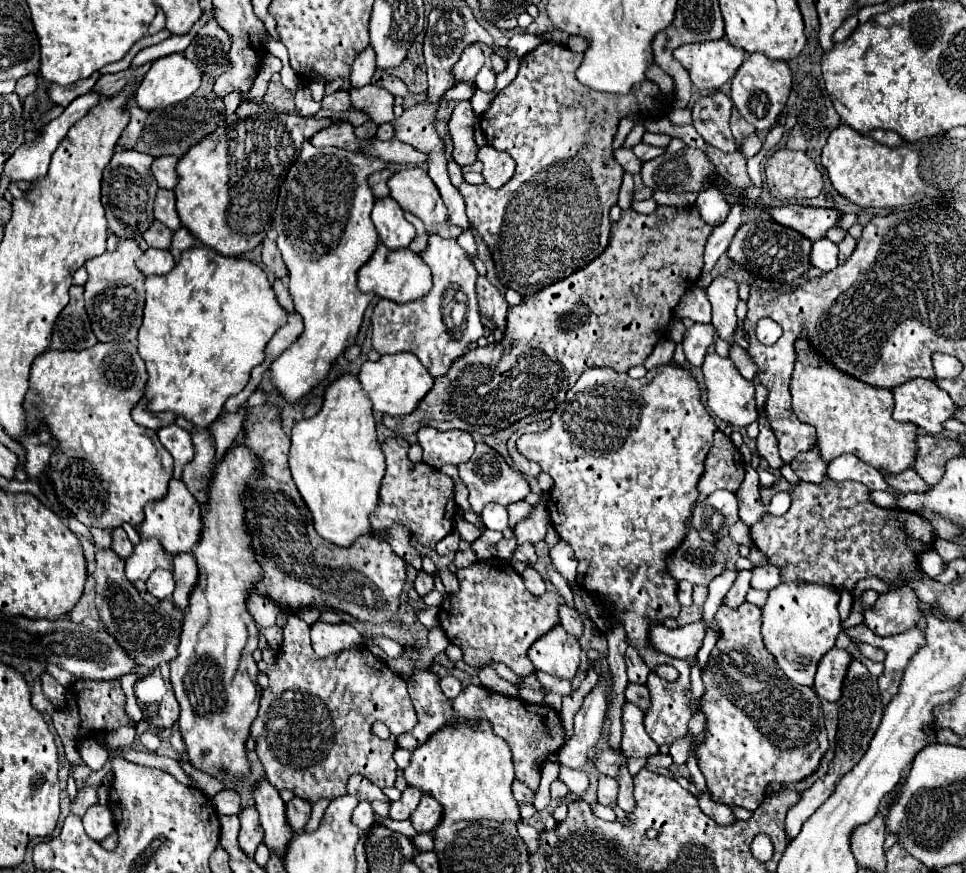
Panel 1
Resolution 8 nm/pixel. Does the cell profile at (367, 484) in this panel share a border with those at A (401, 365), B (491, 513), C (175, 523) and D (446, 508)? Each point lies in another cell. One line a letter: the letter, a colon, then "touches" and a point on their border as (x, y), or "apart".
A: touches (366, 393)
B: apart
C: apart
D: touches (378, 488)

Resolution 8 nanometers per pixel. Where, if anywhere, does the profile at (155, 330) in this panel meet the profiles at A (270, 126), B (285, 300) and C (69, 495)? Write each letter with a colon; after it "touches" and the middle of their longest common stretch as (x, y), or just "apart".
A: touches (217, 251)
B: touches (278, 300)
C: touches (145, 368)

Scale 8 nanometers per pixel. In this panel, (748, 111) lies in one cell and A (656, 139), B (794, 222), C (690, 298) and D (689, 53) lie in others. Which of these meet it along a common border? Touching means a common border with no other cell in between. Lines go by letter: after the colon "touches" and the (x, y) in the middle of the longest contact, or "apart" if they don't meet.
A: apart
B: apart
C: apart
D: touches (739, 66)

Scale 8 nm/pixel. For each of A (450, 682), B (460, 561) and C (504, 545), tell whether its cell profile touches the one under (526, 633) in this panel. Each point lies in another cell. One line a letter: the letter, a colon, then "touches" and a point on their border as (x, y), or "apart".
A: apart
B: touches (466, 566)
C: touches (503, 560)

